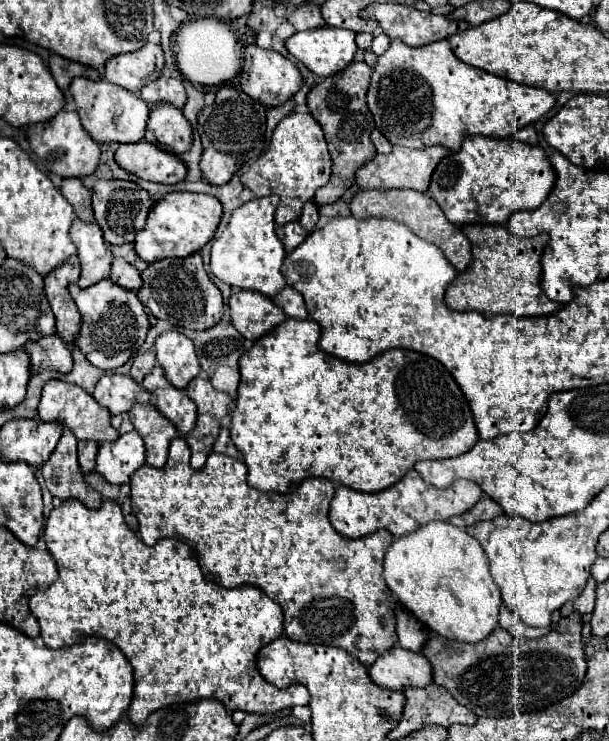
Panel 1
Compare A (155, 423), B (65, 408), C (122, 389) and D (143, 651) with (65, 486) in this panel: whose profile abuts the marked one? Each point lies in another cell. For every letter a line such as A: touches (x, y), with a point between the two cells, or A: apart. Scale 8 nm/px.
A: apart
B: touches (72, 432)
C: apart
D: touches (82, 503)

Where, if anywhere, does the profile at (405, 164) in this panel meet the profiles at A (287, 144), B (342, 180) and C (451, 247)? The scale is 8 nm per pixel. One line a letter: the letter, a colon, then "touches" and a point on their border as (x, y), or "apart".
A: apart
B: touches (362, 165)
C: touches (395, 187)

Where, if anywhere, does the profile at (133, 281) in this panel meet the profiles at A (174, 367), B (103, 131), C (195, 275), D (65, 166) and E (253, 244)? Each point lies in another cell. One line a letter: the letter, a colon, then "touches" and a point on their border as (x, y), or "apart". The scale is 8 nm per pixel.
A: apart
B: apart
C: touches (141, 282)
D: apart
E: apart

